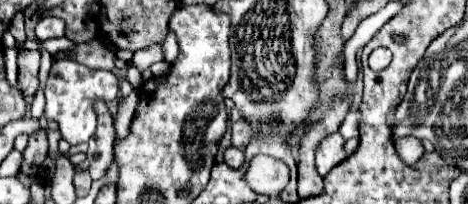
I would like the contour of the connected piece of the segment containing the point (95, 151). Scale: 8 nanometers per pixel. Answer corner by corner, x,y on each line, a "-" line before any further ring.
98,103
98,129
88,141
88,161
90,161
90,175
92,179
100,179
108,169
114,153
114,119
106,107
106,103

